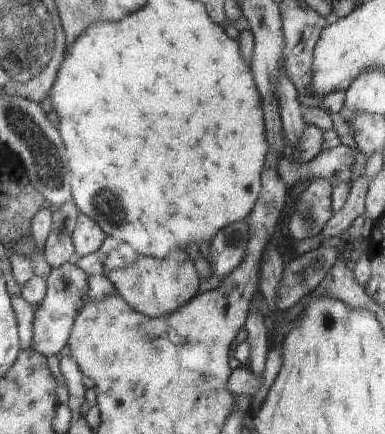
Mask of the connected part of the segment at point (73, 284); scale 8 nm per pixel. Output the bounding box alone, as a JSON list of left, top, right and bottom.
[33,263,90,358]

